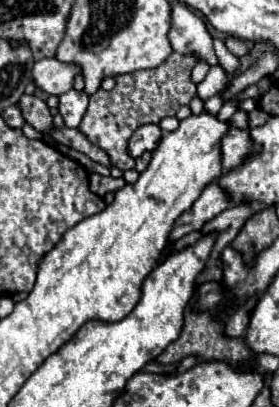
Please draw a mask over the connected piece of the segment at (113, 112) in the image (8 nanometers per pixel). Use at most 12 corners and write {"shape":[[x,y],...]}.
{"shape":[[196,55],[118,75],[78,129],[132,169],[130,135],[196,95]]}

